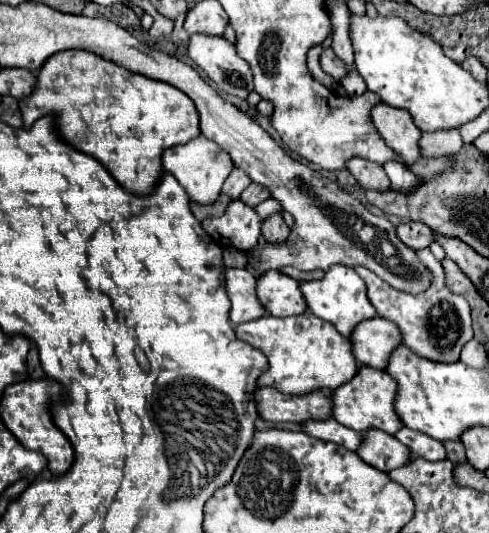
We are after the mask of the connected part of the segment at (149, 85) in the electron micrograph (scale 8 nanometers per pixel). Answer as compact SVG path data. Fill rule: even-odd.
M88 51L52 55L38 71L34 91L18 103L26 129L42 115L54 113L62 139L96 157L126 191L136 195L150 193L164 173L160 157L166 147L200 135L198 113L188 95Z

